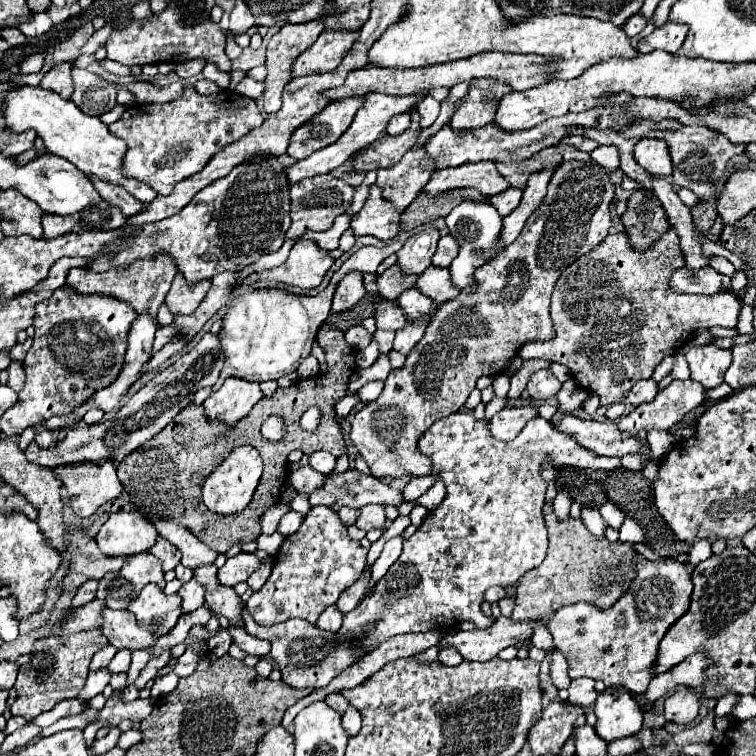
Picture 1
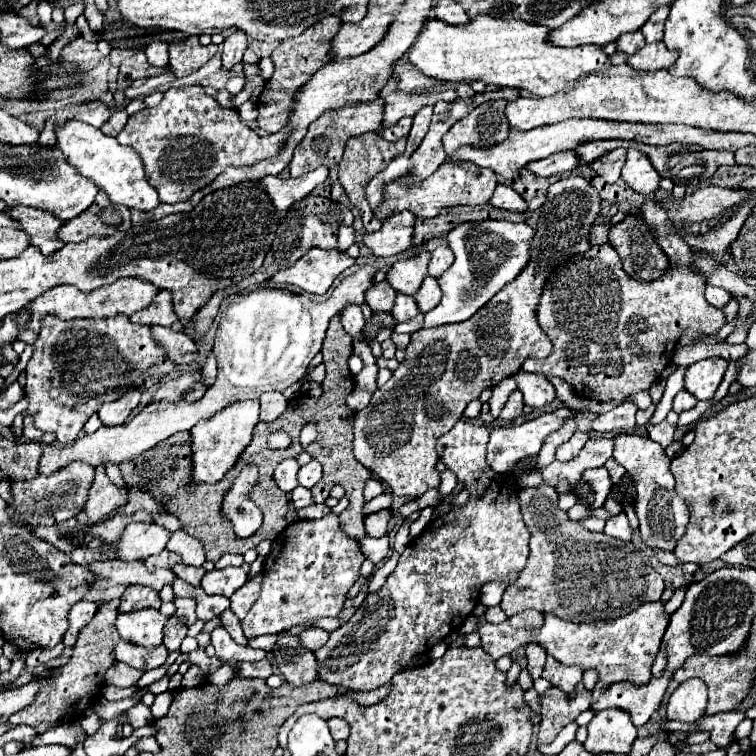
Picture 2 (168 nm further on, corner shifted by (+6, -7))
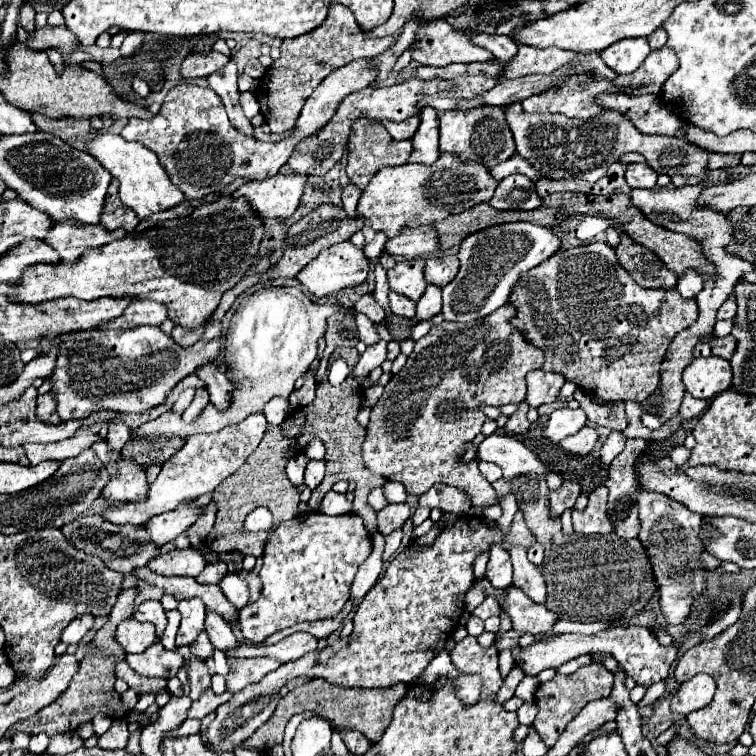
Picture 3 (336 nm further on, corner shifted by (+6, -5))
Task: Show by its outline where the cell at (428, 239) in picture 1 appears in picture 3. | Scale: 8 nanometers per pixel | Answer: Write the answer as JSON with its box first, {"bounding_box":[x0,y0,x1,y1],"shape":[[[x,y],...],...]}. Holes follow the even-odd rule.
{"bounding_box":[388,258,428,302],"shape":[[[424,258],[398,262],[392,270],[388,270],[390,290],[418,302],[428,286],[428,282],[424,278],[424,264],[426,264]]]}

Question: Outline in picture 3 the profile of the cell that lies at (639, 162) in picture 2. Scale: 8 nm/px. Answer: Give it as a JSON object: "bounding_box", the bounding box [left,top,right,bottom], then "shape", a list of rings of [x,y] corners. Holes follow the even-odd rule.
{"bounding_box":[626,164,658,188],"shape":[[[628,164],[626,168],[626,182],[630,188],[654,188],[656,176],[658,174],[646,164]]]}

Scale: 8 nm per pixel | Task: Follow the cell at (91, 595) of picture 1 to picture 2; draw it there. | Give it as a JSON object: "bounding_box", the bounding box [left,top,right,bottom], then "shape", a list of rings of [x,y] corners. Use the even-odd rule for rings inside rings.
{"bounding_box":[62,600,98,648],"shape":[[[80,600],[80,604],[74,604],[70,608],[70,612],[68,612],[68,632],[64,634],[64,640],[62,640],[64,646],[72,648],[72,644],[76,642],[76,636],[78,636],[80,628],[86,626],[92,620],[92,616],[96,614],[96,610],[98,610],[98,604],[90,602],[90,600]]]}

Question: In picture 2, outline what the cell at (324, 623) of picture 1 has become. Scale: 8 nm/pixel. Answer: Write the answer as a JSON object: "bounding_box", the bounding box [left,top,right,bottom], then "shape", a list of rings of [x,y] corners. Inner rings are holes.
{"bounding_box":[300,628,330,650],"shape":[[[306,628],[304,632],[300,632],[300,642],[310,648],[310,650],[318,650],[320,646],[324,646],[328,642],[330,632],[322,630],[322,628]]]}

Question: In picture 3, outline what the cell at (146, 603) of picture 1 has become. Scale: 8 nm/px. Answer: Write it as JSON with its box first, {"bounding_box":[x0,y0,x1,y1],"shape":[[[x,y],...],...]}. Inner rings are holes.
{"bounding_box":[114,618,156,654],"shape":[[[128,618],[116,628],[114,638],[126,654],[142,654],[156,642],[156,630],[148,622],[136,622],[134,618]]]}

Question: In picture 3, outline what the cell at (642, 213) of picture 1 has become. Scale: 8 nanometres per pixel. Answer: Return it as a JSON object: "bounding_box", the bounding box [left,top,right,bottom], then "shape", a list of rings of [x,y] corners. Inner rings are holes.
{"bounding_box":[616,234,678,290],"shape":[[[622,234],[622,240],[616,248],[616,256],[618,256],[620,266],[628,270],[628,274],[642,288],[668,290],[668,288],[676,288],[678,284],[678,276],[672,274],[672,270],[668,270],[654,252],[632,242],[632,238],[626,234]]]}

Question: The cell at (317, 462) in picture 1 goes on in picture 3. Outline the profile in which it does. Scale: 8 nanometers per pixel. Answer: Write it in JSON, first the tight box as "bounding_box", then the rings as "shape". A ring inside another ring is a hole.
{"bounding_box":[304,460,326,490],"shape":[[[316,460],[316,462],[308,462],[306,464],[306,472],[304,472],[304,484],[314,490],[322,478],[324,478],[326,470],[326,464],[324,460]]]}

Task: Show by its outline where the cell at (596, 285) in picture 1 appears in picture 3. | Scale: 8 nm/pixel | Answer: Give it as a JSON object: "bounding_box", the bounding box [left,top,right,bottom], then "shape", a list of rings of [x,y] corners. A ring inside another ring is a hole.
{"bounding_box":[508,242,698,402],"shape":[[[606,242],[556,252],[554,258],[548,258],[548,262],[542,262],[536,270],[528,270],[528,274],[516,282],[508,302],[516,308],[516,316],[510,318],[512,326],[546,354],[542,370],[560,372],[566,380],[606,402],[644,402],[650,398],[658,388],[660,364],[672,338],[698,318],[696,300],[684,300],[678,290],[640,288],[618,264],[614,248]]]}

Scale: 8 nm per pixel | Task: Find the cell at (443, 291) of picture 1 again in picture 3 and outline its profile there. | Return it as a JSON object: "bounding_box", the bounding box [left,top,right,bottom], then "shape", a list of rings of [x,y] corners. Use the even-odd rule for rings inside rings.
{"bounding_box":[416,284,442,320],"shape":[[[430,284],[424,292],[424,296],[418,300],[416,304],[416,318],[418,320],[430,320],[434,318],[442,308],[442,296],[440,296],[440,288]]]}

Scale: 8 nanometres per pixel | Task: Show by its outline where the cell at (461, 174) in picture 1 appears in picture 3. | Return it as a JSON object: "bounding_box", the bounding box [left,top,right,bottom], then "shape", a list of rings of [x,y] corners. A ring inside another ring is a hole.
{"bounding_box":[356,154,498,238],"shape":[[[442,154],[430,166],[402,164],[378,170],[364,188],[356,206],[356,214],[358,218],[366,218],[372,230],[394,238],[404,228],[440,222],[450,214],[460,214],[480,202],[488,202],[496,186],[498,182],[484,166],[476,162],[462,162],[456,156],[452,158],[452,154]]]}

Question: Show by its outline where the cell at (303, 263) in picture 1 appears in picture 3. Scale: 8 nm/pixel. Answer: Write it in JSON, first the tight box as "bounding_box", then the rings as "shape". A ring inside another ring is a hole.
{"bounding_box":[296,240,368,298],"shape":[[[346,240],[322,250],[320,256],[300,270],[296,278],[310,290],[310,294],[322,298],[366,282],[368,264],[364,250]]]}

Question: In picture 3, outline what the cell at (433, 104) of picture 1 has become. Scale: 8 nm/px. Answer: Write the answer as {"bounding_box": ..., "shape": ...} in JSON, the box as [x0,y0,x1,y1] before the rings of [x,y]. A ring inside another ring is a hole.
{"bounding_box":[410,106,440,164],"shape":[[[426,106],[420,114],[420,128],[412,138],[414,152],[410,156],[410,162],[420,162],[420,164],[434,164],[440,154],[438,154],[438,114],[432,106]]]}

